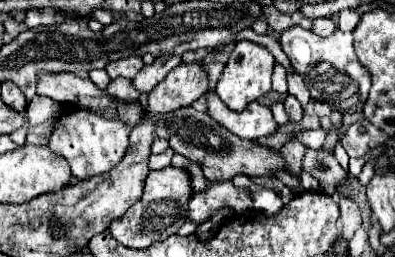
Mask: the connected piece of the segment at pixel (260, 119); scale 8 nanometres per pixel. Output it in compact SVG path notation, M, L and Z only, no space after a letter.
M208 92L206 96L208 96L208 114L226 130L238 134L240 138L258 140L262 136L274 136L280 128L268 106L252 102L242 112L234 112L228 110L226 104L214 92Z

